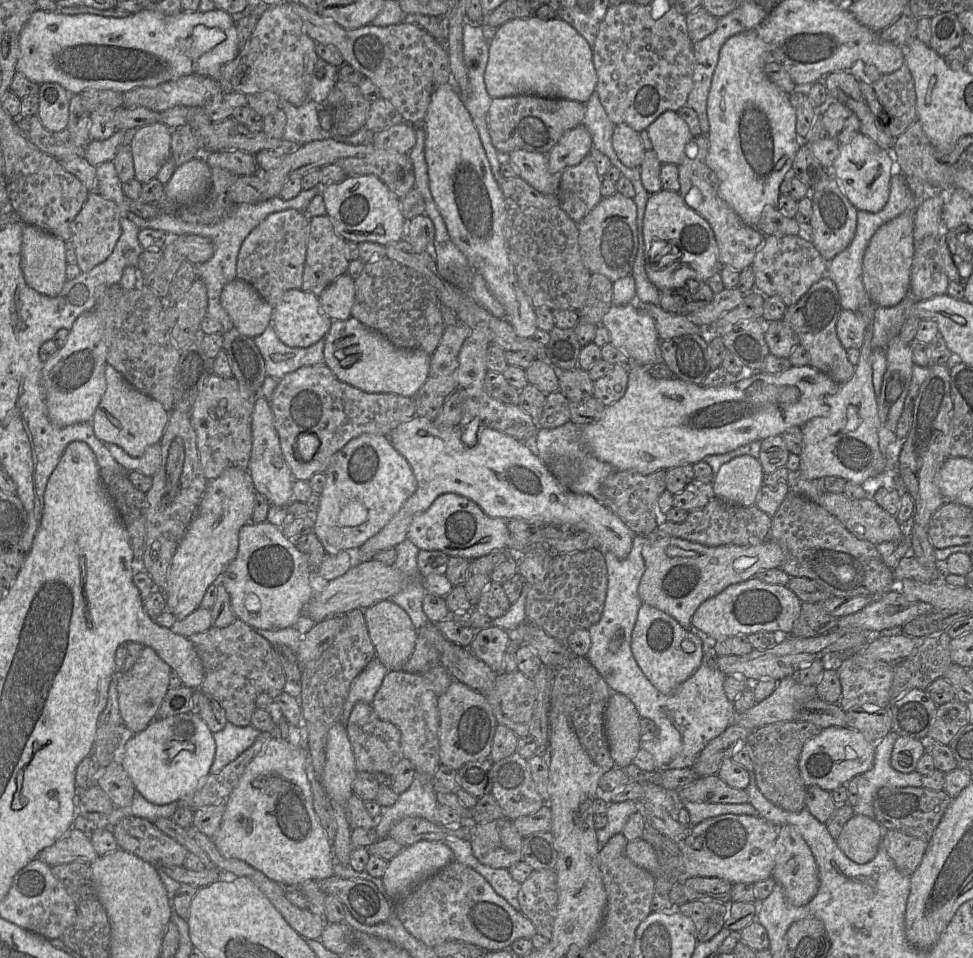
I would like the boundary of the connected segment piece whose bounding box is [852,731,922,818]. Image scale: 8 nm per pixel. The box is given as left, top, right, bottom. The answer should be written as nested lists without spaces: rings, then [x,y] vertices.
[[[890,731],[875,748],[873,767],[862,774],[859,786],[859,799],[853,807],[854,815],[874,818],[873,798],[884,786],[922,787],[922,775],[917,771],[902,773],[891,766],[893,746],[899,735]]]

